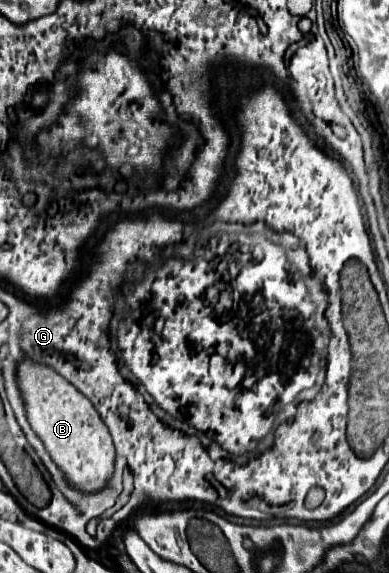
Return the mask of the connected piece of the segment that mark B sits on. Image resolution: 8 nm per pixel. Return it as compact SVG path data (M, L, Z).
M33 360L17 362L17 388L21 392L27 420L41 438L51 460L63 472L63 478L81 492L99 492L107 486L115 466L115 446L101 416L73 384L59 376L53 368Z

